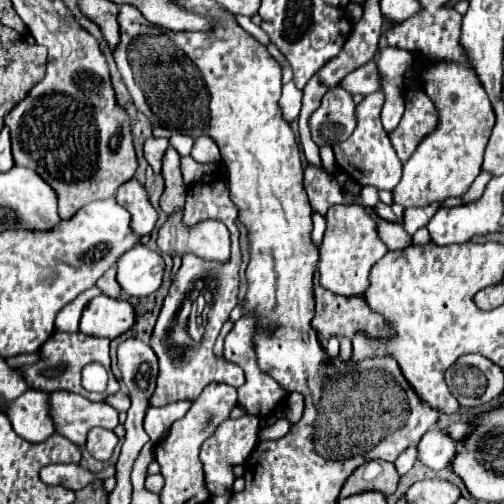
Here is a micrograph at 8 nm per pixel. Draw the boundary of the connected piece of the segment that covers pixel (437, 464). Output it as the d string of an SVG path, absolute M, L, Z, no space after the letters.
M440 428L428 430L418 442L418 452L420 452L418 460L424 462L428 468L442 470L452 464L452 458L458 452L456 446L458 444L450 438L446 430L440 430Z

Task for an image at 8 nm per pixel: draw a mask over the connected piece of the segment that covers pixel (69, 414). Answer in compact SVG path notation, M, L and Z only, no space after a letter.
M54 392L50 394L50 400L56 432L64 434L78 446L86 442L90 428L102 426L114 430L118 426L118 412L104 402L90 402L70 392Z

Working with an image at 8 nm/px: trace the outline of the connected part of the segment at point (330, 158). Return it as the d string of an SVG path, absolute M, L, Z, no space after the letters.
M327 144L321 146L319 148L319 155L321 158L323 169L328 173L334 173L337 168L332 146Z

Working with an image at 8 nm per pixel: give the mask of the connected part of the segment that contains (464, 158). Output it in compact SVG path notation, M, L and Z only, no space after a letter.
M444 61L434 62L430 64L430 77L423 77L423 83L424 90L430 90L439 122L438 128L428 134L418 144L416 152L404 162L404 176L394 188L394 202L404 208L426 206L466 194L482 170L484 148L494 128L492 104L472 68Z

